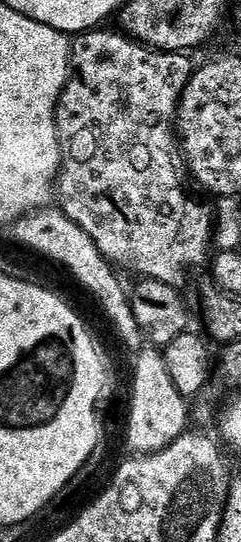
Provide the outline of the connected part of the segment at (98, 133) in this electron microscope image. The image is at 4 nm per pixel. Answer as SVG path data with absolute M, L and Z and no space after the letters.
M94 29L78 34L71 43L73 52L69 62L69 80L57 102L57 136L61 142L61 171L57 175L55 184L55 199L59 209L68 219L75 221L75 225L79 225L79 229L83 229L87 237L95 241L99 253L103 253L103 257L110 263L118 268L130 267L131 270L138 271L138 276L163 281L167 285L181 289L189 279L188 271L193 271L204 263L206 266L210 262L211 252L215 247L214 204L204 194L195 190L195 180L189 174L189 166L185 164L185 157L181 153L181 144L175 130L177 103L181 99L183 89L189 83L189 78L193 75L195 63L189 60L192 58L188 54L176 51L154 51L152 47L138 43L136 39L120 30L105 30Z

